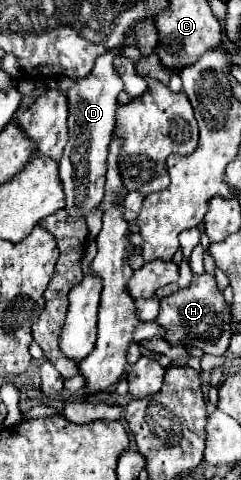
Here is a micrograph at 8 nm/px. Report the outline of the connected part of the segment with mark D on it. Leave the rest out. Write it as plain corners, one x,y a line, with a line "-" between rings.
130,31
126,35
126,41
122,47
110,49
104,55
96,59
96,65
92,73
78,81
72,89
68,89
68,101
70,101
70,115
68,115
68,127
70,127
70,141
64,149
64,155
60,159
60,177
66,193
66,211
70,217
86,217
92,211
98,209
102,195
104,195
104,175
106,175
106,151
108,143
112,139
112,131
116,125
116,109
118,109
118,93
124,89
122,77
118,75
114,61
124,53
124,47
136,47
136,33

